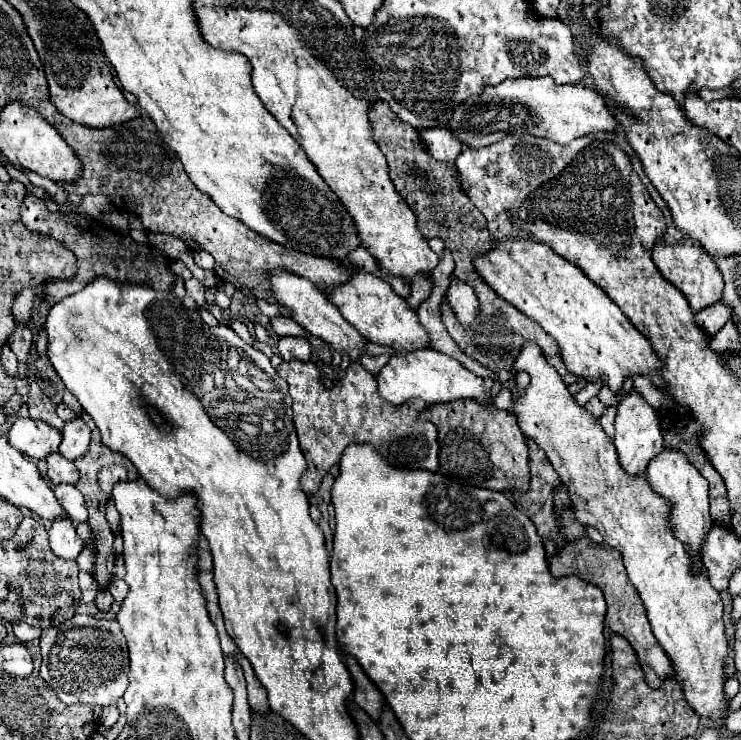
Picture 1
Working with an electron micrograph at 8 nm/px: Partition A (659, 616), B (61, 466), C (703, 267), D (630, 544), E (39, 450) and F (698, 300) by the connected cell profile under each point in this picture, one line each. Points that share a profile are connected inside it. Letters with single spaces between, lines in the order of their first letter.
A D
B
C F
E

